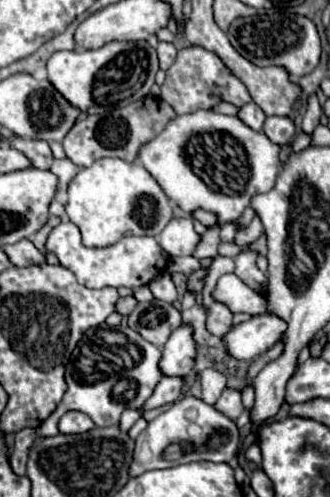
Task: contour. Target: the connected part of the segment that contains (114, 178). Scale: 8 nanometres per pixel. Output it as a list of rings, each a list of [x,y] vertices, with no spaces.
[[[101,158],[93,166],[81,168],[69,182],[65,212],[81,230],[87,248],[111,246],[123,236],[157,236],[171,220],[169,198],[155,178],[139,162],[125,162],[121,158]]]

